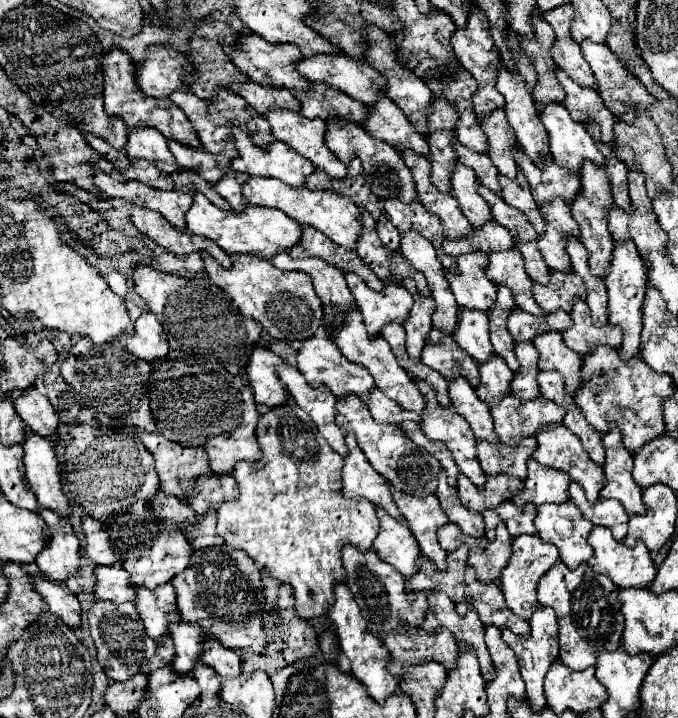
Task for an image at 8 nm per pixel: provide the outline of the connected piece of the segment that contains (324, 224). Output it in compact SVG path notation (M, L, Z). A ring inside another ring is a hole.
M249 178L249 182L243 186L245 200L253 206L267 206L283 210L287 216L297 220L301 226L311 226L319 232L323 232L327 238L331 238L335 244L355 250L357 240L361 238L361 210L351 204L345 196L335 196L335 192L313 192L309 188L287 188L279 180L271 178Z

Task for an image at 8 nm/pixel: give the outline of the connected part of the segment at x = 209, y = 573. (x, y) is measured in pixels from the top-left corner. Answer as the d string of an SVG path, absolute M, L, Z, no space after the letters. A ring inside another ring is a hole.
M227 546L197 550L191 556L189 568L171 580L177 592L181 620L199 624L207 636L219 640L229 650L251 650L255 654L267 652L261 620L265 612L265 594L259 572L257 564L245 552Z

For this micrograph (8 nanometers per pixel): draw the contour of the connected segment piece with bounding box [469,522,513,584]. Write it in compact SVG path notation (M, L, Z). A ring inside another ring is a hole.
M501 522L497 526L497 536L493 542L483 538L479 540L479 544L475 544L475 548L469 548L469 566L475 568L479 582L495 584L497 580L501 580L501 570L511 558L511 542L513 538Z

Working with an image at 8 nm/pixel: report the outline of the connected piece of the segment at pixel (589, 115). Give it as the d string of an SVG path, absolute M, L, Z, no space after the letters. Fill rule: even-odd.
M557 68L557 80L567 94L563 106L569 110L571 118L581 124L587 124L587 122L599 124L601 126L601 140L607 142L609 146L615 146L613 124L617 122L617 118L607 110L607 106L599 98L599 92L579 86L561 68Z

